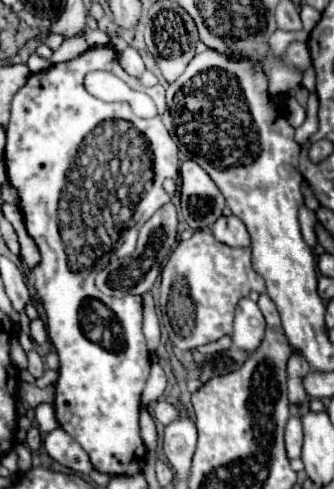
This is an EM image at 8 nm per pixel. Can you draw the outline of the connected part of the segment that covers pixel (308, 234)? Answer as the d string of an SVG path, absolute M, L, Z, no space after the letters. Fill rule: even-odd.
M305 204L301 206L299 210L299 222L301 222L301 232L303 232L303 238L305 242L313 248L317 244L317 236L315 236L315 212L309 210Z

